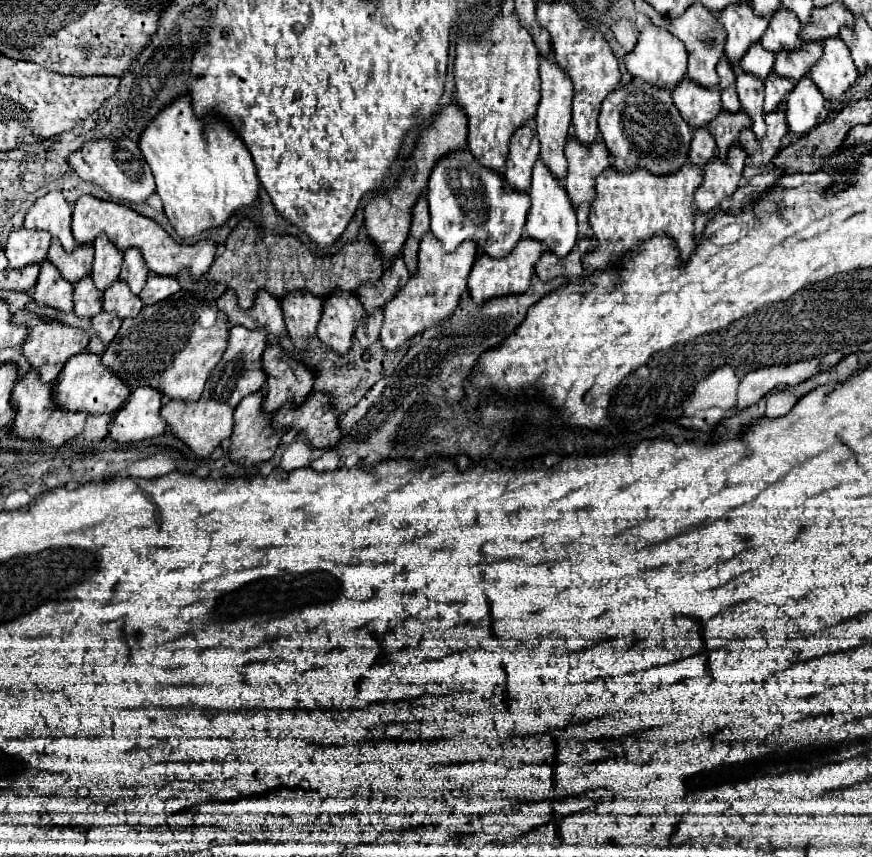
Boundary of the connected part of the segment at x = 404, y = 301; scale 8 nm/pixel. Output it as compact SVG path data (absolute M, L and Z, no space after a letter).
M426 234L420 240L418 252L418 274L410 278L410 282L398 292L398 298L392 298L384 308L384 326L380 330L380 340L386 350L396 350L406 344L416 334L430 330L430 326L442 324L454 310L462 298L462 292L468 288L466 280L478 258L478 250L474 242L466 240L458 250L444 252L434 234Z

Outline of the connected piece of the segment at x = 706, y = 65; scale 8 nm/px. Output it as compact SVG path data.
M694 4L680 18L668 20L666 30L670 34L674 34L678 40L682 40L684 46L686 46L686 50L688 50L688 74L686 74L688 80L692 80L694 84L698 84L702 88L716 88L718 86L716 64L722 58L724 42L726 42L726 32L718 24L716 16L710 14L702 4Z

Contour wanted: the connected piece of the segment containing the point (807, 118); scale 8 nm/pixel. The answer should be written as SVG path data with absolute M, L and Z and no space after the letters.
M802 78L788 94L786 120L792 132L810 132L814 126L828 120L826 100L810 78Z

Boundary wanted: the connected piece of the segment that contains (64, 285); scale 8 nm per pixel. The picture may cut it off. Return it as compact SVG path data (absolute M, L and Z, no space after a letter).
M44 262L38 278L38 288L34 286L32 298L38 306L48 306L68 314L72 312L72 290L74 286L66 282L50 262Z

